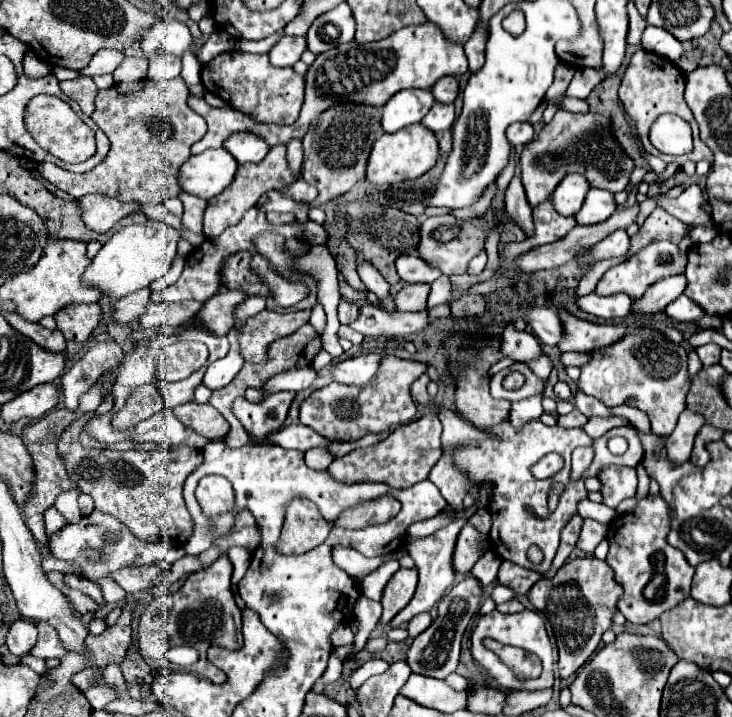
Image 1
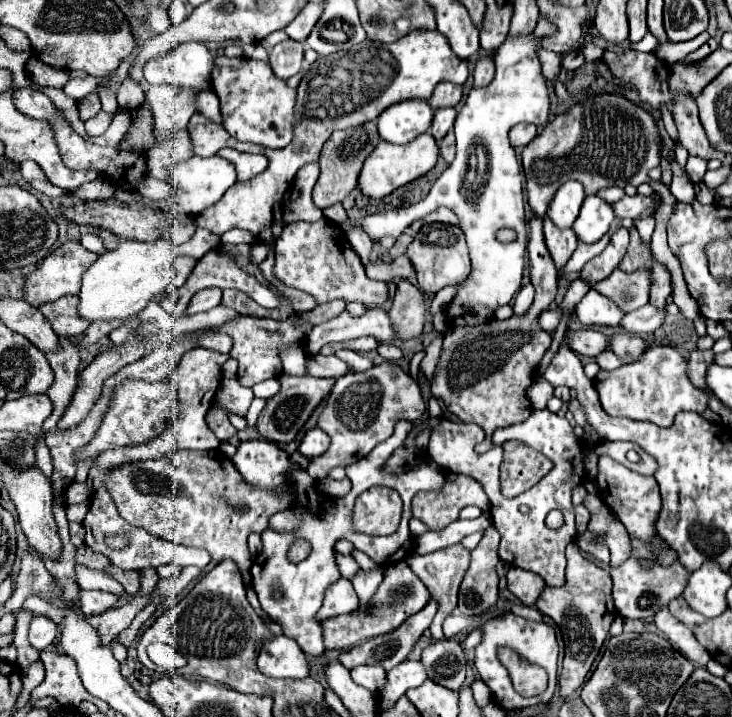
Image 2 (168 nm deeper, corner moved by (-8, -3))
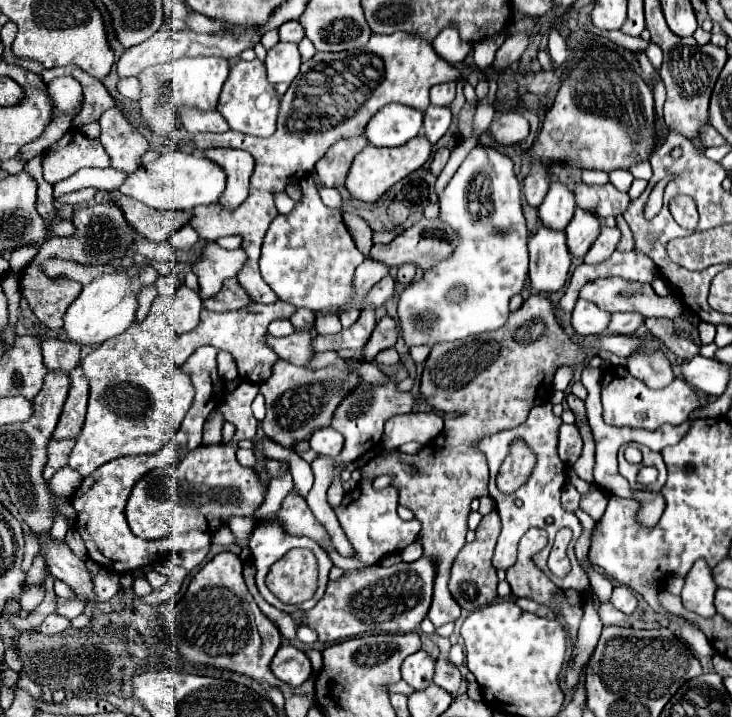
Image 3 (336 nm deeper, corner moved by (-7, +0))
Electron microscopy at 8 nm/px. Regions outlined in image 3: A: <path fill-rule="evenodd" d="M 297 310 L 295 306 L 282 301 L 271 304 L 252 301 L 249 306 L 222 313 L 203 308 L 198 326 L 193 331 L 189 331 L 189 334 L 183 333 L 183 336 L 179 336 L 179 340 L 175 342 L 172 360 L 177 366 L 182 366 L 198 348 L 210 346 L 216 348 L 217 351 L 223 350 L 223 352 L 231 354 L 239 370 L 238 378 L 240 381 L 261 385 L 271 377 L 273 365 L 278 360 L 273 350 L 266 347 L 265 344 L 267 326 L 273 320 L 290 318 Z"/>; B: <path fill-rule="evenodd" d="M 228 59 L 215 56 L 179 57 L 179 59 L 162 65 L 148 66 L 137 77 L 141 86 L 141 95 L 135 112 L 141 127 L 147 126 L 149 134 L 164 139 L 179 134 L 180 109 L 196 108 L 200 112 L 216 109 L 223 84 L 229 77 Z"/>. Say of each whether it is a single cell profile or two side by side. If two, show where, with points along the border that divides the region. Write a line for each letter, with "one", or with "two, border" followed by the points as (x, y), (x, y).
A: one
B: one

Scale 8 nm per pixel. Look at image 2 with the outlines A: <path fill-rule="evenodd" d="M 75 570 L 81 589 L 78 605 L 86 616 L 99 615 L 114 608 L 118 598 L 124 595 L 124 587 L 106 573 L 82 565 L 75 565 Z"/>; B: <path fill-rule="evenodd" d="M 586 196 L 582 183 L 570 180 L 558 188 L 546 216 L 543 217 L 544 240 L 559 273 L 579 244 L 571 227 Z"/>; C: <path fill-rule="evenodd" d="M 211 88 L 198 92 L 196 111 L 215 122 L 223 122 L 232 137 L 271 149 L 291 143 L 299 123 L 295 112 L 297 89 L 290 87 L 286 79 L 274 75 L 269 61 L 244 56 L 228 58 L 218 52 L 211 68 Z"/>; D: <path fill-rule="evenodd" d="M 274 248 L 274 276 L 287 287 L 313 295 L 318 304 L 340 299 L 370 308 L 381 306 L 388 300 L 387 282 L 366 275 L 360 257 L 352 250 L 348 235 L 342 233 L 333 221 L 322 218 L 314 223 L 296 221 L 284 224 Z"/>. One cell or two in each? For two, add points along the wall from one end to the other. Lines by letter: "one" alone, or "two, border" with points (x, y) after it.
A: two, border (81, 590), (105, 590), (118, 597)
B: two, border (546, 216), (559, 228), (570, 228)
C: two, border (212, 89), (218, 99), (220, 117), (223, 121)
D: one

